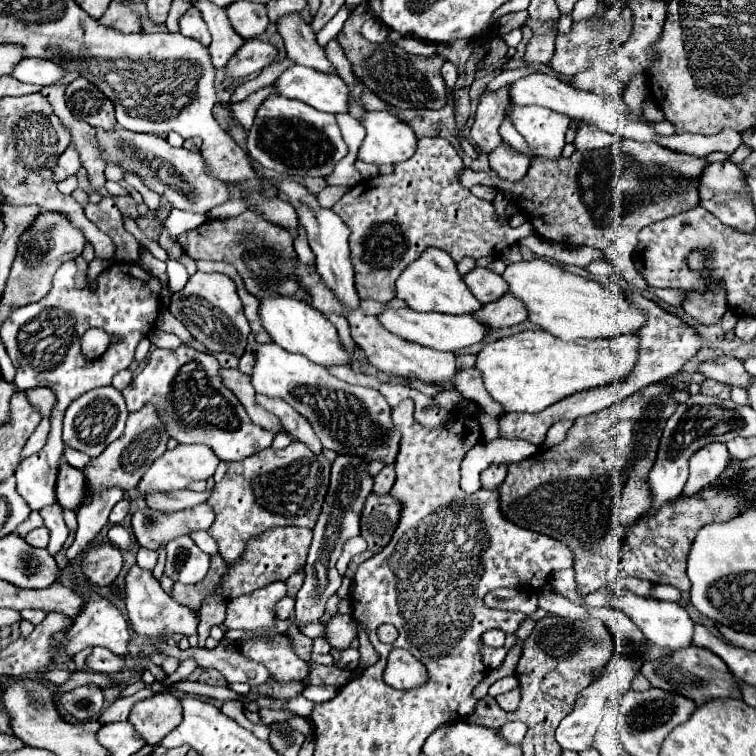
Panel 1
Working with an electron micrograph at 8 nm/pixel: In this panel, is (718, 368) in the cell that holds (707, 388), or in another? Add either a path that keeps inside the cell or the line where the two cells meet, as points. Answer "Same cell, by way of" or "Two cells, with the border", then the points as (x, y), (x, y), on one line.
Two cells, with the border (707, 379), (715, 380), (730, 386)

